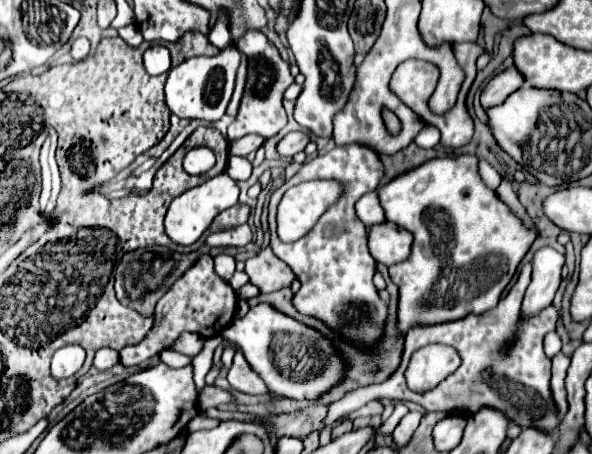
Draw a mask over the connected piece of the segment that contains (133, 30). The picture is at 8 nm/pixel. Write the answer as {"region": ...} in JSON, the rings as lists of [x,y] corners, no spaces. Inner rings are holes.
{"region":[[[130,24],[130,26],[124,26],[118,30],[118,36],[124,38],[130,46],[138,46],[142,42],[142,34],[140,34],[140,28],[136,24]]]}

